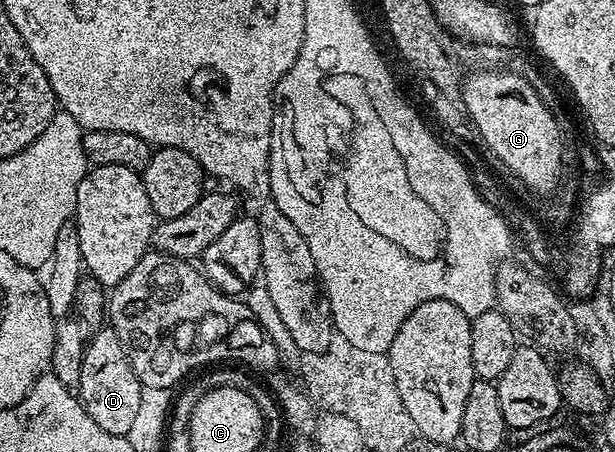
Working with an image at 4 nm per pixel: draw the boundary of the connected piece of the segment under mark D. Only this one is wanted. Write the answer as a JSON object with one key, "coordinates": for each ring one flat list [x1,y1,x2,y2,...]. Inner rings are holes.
{"coordinates":[[110,328,96,329,96,334,86,339,81,360,80,384,77,397,89,416,97,420,100,428,110,434,128,434,136,427,136,415,140,411,143,385,133,372,133,364,121,344,121,336]]}

